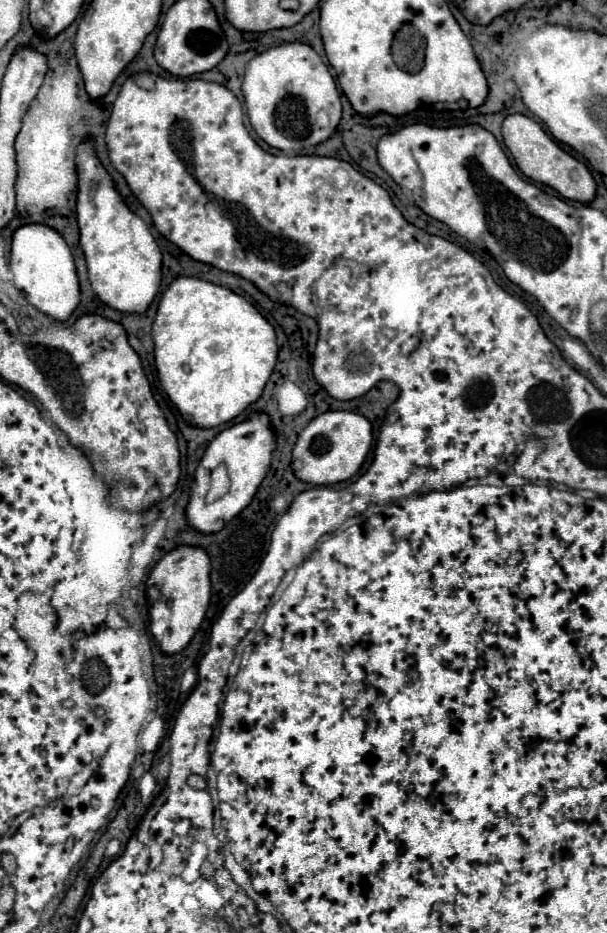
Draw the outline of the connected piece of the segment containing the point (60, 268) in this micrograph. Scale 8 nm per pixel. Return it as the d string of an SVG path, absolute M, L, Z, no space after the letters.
M39 223L21 225L13 233L9 269L13 273L15 287L23 291L27 301L41 313L65 321L75 311L79 303L79 281L75 273L75 263L65 239L55 229Z

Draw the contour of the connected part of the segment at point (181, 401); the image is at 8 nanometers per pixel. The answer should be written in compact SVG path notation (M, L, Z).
M183 275L175 277L159 299L153 321L153 341L157 375L165 393L177 405L189 425L199 425L205 429L235 419L253 401L257 401L277 361L275 331L245 297L223 285Z

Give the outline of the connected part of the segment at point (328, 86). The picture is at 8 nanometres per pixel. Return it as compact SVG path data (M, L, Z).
M285 43L253 57L243 79L249 123L271 147L305 153L327 141L341 121L337 85L323 59L305 43Z

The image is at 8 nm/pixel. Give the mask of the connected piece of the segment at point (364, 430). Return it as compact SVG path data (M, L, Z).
M327 411L315 417L299 435L293 447L293 473L312 486L331 486L347 481L361 469L373 445L373 431L367 417L351 411Z

